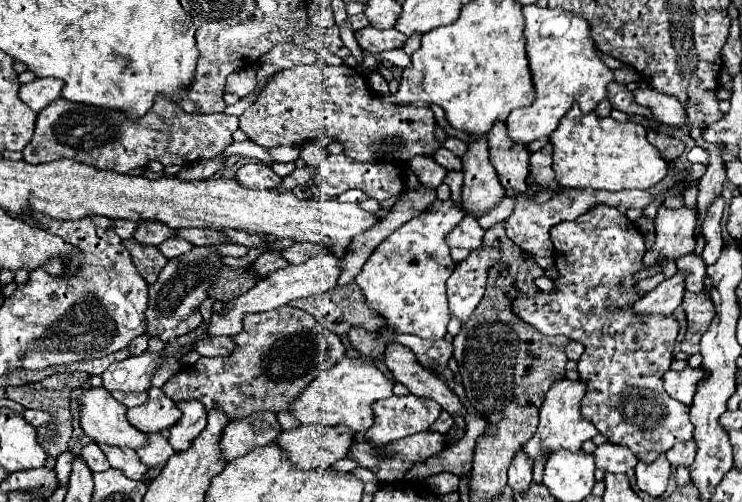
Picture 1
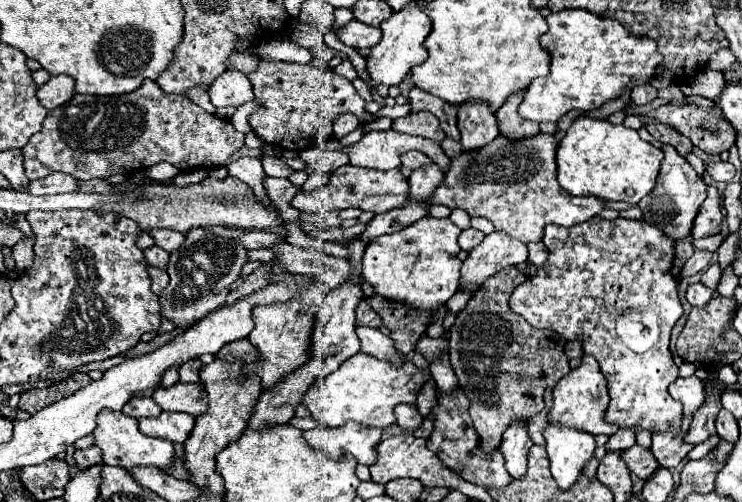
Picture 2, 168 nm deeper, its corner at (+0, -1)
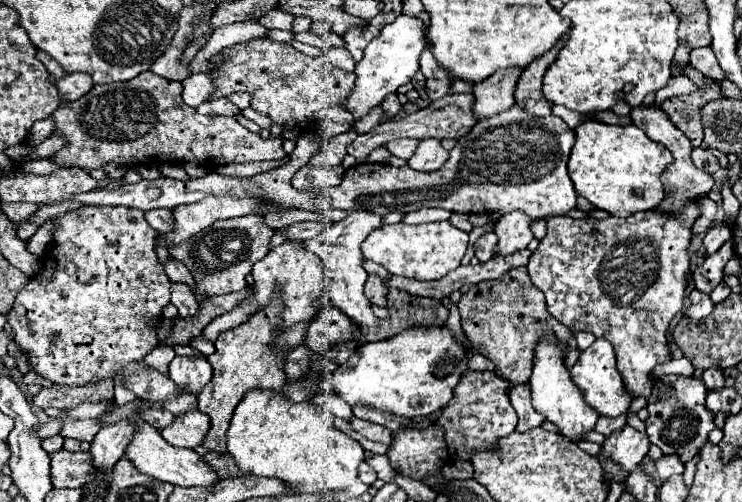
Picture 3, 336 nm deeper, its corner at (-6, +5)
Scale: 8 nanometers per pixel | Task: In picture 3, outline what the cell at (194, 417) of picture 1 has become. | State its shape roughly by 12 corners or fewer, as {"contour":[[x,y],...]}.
{"contour":[[176,356],[168,376],[198,394],[210,382],[206,356]]}

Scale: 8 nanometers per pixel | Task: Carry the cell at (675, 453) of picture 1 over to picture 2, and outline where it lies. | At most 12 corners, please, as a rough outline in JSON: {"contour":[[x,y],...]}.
{"contour":[[718,400],[696,410],[686,442],[696,446],[716,434]]}

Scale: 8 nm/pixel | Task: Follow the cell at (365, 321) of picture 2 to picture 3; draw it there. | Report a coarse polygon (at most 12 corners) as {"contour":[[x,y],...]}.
{"contour":[[368,276],[364,294],[374,306],[386,306],[386,284]]}

